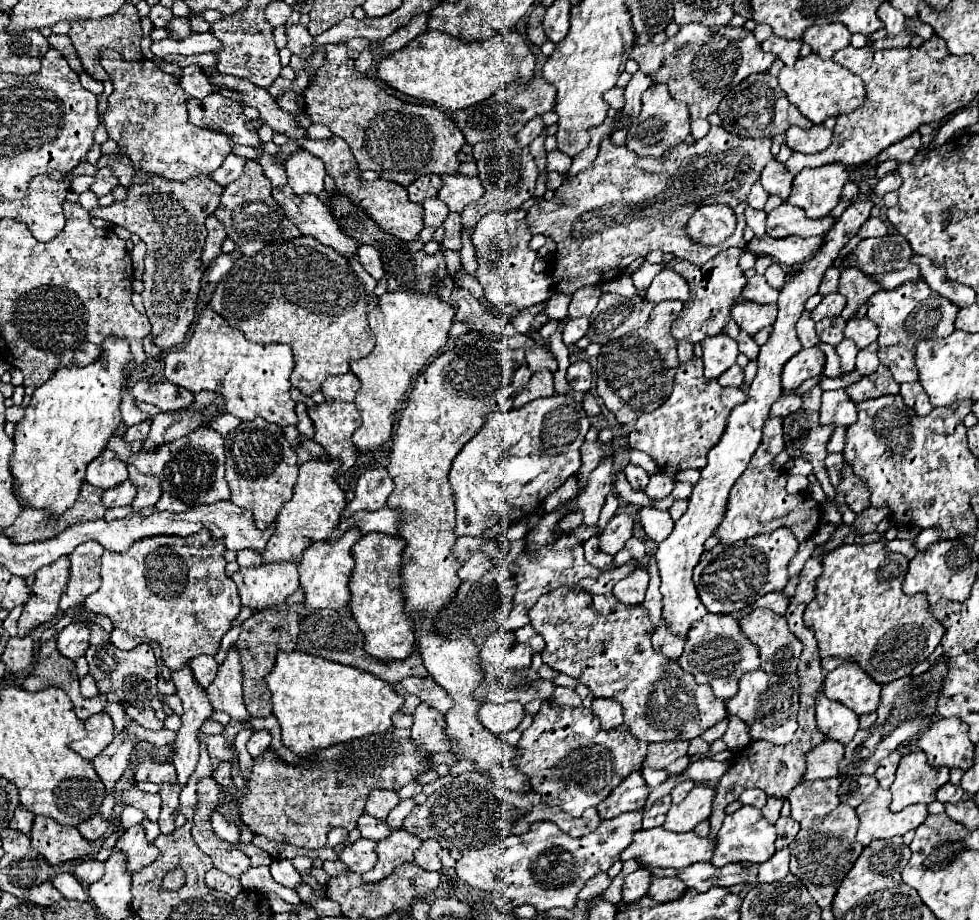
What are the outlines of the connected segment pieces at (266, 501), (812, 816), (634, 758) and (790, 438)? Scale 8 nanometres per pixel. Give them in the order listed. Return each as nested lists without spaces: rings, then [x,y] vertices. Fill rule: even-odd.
[[[263,419],[245,421],[233,433],[225,437],[225,477],[231,489],[231,503],[241,509],[251,509],[255,515],[255,527],[267,529],[277,521],[279,509],[293,497],[293,487],[297,483],[297,455],[285,439],[281,427],[267,423]]]
[[[837,777],[821,781],[801,781],[787,795],[791,803],[791,817],[803,829],[819,825],[825,819],[825,815],[839,805],[839,785],[841,781]]]
[[[545,699],[539,713],[533,719],[533,725],[521,735],[517,743],[517,761],[521,773],[525,773],[531,781],[531,789],[537,791],[543,799],[543,803],[551,807],[561,807],[571,817],[581,817],[585,809],[597,807],[627,775],[633,771],[641,771],[641,765],[647,757],[647,743],[637,741],[625,725],[605,731],[599,727],[597,717],[591,713],[591,709],[585,707],[561,707],[551,703],[551,699]]]
[[[799,409],[799,411],[791,413],[789,417],[785,417],[785,421],[783,421],[785,449],[789,451],[791,457],[803,457],[803,459],[807,459],[807,461],[813,463],[813,473],[819,477],[819,483],[821,483],[823,491],[827,497],[829,497],[829,503],[834,504],[839,511],[843,512],[843,523],[852,525],[856,515],[849,509],[847,504],[839,505],[838,503],[835,503],[835,489],[831,487],[829,477],[827,477],[827,469],[825,469],[827,443],[829,443],[833,431],[835,431],[835,425],[821,425],[821,423],[819,423],[819,411],[805,411],[805,409]],[[823,471],[825,471],[825,477],[823,477]]]

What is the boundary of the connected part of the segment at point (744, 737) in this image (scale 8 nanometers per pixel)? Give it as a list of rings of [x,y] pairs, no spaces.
[[[731,715],[731,717],[729,717],[729,727],[727,727],[727,731],[723,733],[721,739],[729,745],[731,751],[749,745],[749,733],[747,733],[747,729],[745,729],[745,723],[743,723],[739,717],[733,717],[733,715]]]

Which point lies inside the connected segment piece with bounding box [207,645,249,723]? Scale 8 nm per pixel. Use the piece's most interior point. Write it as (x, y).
(226, 694)

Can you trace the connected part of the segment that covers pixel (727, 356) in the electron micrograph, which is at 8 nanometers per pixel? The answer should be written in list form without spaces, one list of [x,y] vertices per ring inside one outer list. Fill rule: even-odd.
[[[715,335],[715,337],[707,337],[703,345],[703,361],[705,361],[705,377],[709,379],[717,379],[719,375],[723,375],[737,357],[737,343],[729,337],[729,335]]]

